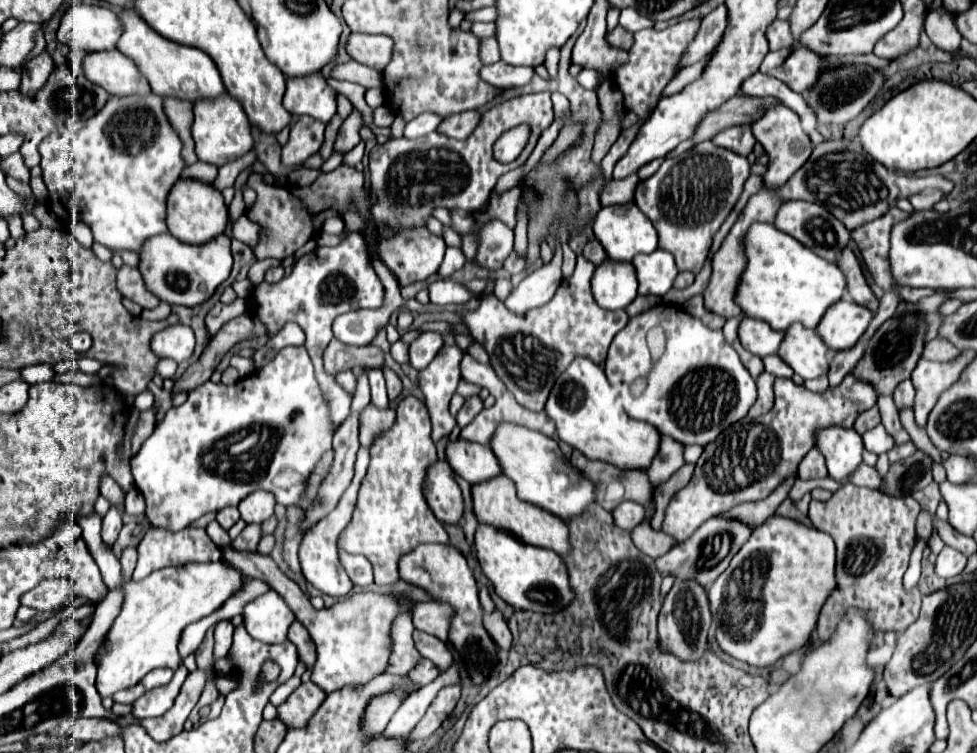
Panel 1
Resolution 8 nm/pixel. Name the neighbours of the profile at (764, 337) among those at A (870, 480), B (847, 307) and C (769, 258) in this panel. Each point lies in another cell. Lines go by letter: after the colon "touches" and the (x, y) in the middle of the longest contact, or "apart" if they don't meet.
A: apart
B: apart
C: touches (765, 322)

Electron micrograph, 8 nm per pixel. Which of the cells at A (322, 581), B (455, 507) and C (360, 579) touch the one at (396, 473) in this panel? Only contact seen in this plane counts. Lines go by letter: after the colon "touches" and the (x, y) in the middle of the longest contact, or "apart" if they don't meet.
A: touches (356, 498)
B: touches (426, 498)
C: touches (367, 560)

